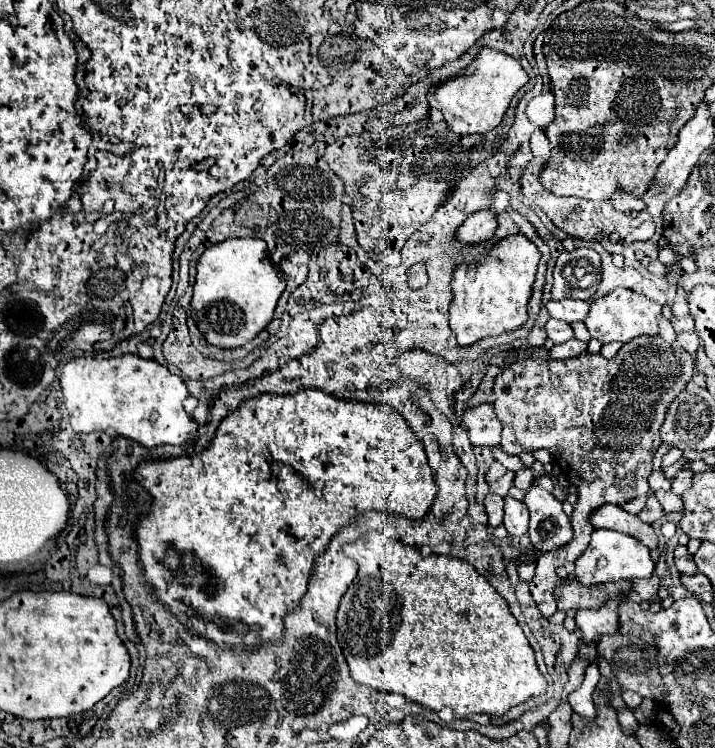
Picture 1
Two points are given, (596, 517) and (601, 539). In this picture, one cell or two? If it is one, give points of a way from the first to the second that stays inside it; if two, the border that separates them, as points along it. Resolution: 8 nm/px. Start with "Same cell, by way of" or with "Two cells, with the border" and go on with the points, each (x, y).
Two cells, with the border (595, 530), (609, 529), (618, 533), (625, 533), (626, 535), (631, 535), (632, 537), (638, 539), (638, 541), (641, 541), (650, 550)

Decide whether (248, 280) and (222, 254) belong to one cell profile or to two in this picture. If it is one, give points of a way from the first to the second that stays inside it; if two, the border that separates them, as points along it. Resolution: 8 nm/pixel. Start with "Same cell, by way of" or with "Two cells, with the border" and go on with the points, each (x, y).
Same cell, by way of (234, 268)

